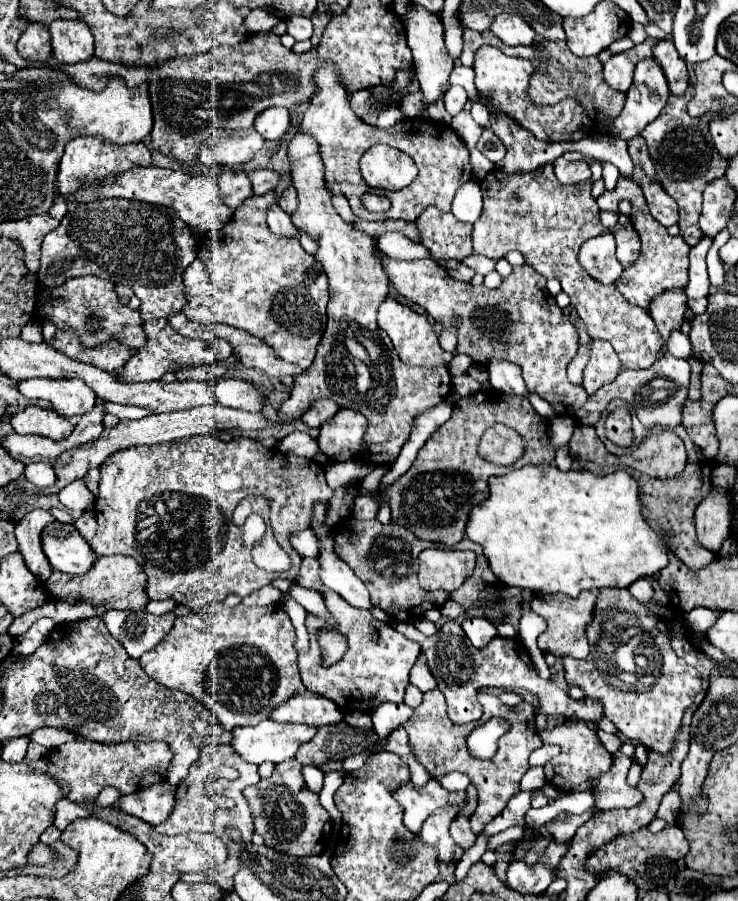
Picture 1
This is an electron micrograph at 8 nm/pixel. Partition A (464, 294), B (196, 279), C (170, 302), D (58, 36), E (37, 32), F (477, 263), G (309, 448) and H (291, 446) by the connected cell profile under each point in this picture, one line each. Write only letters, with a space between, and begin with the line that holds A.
A
B
C
D
E
F
G H

